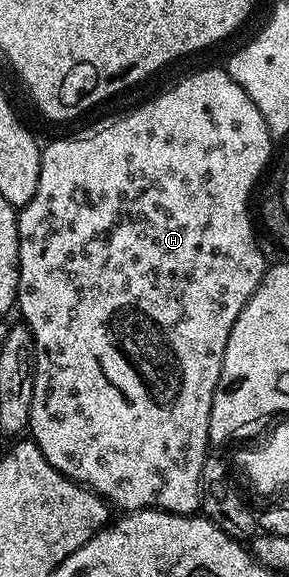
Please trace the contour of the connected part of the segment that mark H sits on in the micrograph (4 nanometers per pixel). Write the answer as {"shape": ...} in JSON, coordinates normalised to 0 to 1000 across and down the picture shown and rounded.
{"shape":[[[789,120],[765,121],[682,121],[671,128],[654,128],[644,135],[626,135],[588,156],[571,156],[561,163],[533,166],[519,177],[502,177],[491,184],[464,187],[450,198],[433,198],[422,205],[394,208],[381,218],[363,218],[353,225],[336,225],[325,232],[308,232],[298,239],[197,239],[187,246],[152,248],[142,263],[142,289],[135,291],[135,322],[121,326],[121,340],[90,357],[69,359],[59,374],[59,400],[66,402],[66,458],[59,459],[59,520],[55,536],[73,536],[69,556],[97,565],[114,596],[121,601],[121,626],[107,643],[114,659],[114,678],[107,679],[111,712],[100,721],[97,750],[107,764],[142,778],[149,790],[218,825],[232,825],[249,835],[298,842],[304,849],[325,849],[346,863],[363,865],[381,879],[408,886],[443,887],[450,884],[574,884],[595,891],[661,891],[678,893],[696,880],[696,815],[709,808],[716,782],[727,778],[723,764],[723,730],[730,728],[730,700],[737,698],[737,681],[758,666],[758,652],[772,638],[772,610],[785,603],[785,582],[799,582],[799,568],[841,541],[855,520],[882,506],[882,499],[903,490],[903,480],[917,477],[924,452],[903,442],[903,433],[889,428],[889,412],[875,407],[875,385],[862,380],[862,334],[875,329],[875,321],[889,315],[889,307],[917,295],[917,286],[931,281],[931,272],[945,267],[945,246],[931,217],[910,208],[896,187],[813,146],[813,139],[792,128]]]}

